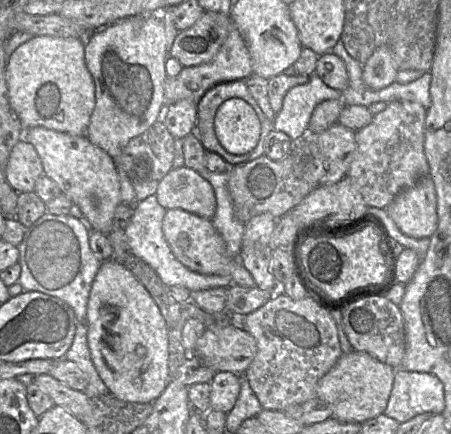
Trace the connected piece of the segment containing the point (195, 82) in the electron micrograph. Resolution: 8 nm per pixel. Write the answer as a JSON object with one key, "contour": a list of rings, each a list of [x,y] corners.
{"contour":[[[231,21],[227,39],[212,61],[195,66],[178,66],[174,75],[168,75],[164,83],[165,106],[180,100],[198,103],[207,90],[218,83],[241,80],[252,73],[251,58],[238,28]]]}

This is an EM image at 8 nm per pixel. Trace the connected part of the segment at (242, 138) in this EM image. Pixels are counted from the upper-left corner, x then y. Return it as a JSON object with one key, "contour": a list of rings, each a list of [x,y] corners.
{"contour":[[[230,98],[219,106],[214,129],[226,151],[244,155],[256,147],[261,134],[261,123],[255,110],[245,100]]]}

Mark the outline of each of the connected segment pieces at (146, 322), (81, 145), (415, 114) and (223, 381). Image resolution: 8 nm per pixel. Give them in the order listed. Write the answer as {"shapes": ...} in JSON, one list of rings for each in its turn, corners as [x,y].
{"shapes":[[[[113,260],[103,261],[93,280],[86,326],[91,360],[110,394],[126,402],[148,403],[163,393],[171,380],[165,320],[146,288]]],[[[42,126],[24,129],[23,138],[31,143],[49,177],[79,211],[91,230],[109,234],[113,230],[115,208],[121,203],[118,169],[111,156],[93,144],[86,134],[72,135]]],[[[407,100],[386,103],[386,109],[375,114],[369,125],[356,131],[356,150],[346,175],[368,207],[386,208],[400,192],[413,186],[430,172],[424,147],[427,109],[419,103]]],[[[218,371],[210,382],[210,409],[230,412],[239,396],[240,376],[229,371]]]]}

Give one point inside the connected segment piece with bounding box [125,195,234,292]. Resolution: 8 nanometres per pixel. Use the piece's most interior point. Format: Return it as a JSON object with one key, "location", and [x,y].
{"location":[144,233]}

